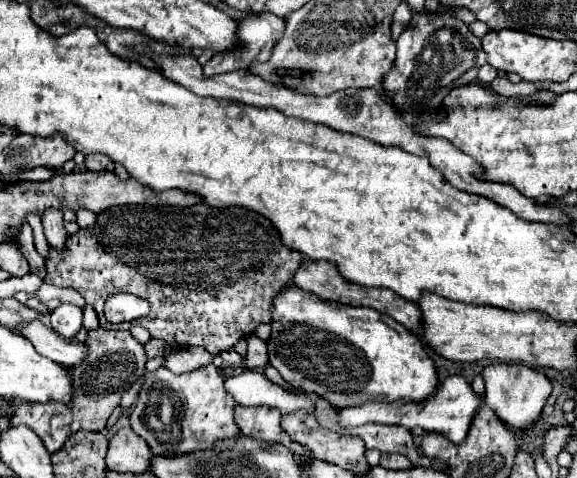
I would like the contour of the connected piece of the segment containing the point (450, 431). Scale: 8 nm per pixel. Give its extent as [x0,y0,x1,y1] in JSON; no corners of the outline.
[340,375,482,445]

